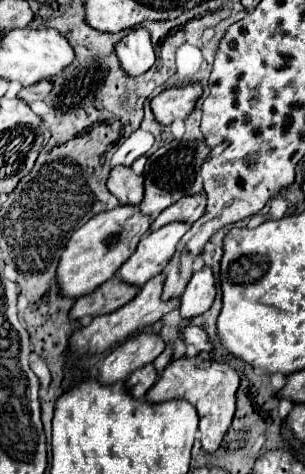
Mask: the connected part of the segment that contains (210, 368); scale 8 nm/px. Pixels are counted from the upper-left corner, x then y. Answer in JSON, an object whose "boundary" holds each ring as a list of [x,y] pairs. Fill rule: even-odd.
{"boundary":[[[196,354],[192,358],[178,358],[170,366],[166,366],[158,382],[154,384],[154,388],[150,388],[150,392],[146,394],[146,400],[156,404],[156,402],[172,400],[172,398],[184,398],[190,404],[194,404],[200,416],[199,436],[202,448],[206,452],[214,452],[220,446],[232,422],[234,410],[236,410],[238,386],[240,386],[240,378],[232,366],[224,362],[216,362],[208,358],[206,354]]]}

